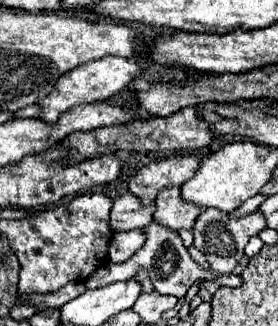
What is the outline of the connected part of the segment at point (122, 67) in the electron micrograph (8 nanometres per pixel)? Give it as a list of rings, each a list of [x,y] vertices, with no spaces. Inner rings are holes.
[[[103,56],[99,60],[77,66],[59,78],[57,88],[51,90],[51,96],[39,100],[39,106],[41,106],[39,118],[45,122],[55,122],[55,120],[59,120],[59,116],[63,112],[71,110],[73,106],[107,100],[107,98],[115,96],[117,92],[121,92],[123,88],[127,88],[137,76],[141,76],[141,72],[143,72],[141,66],[133,58],[121,58],[121,56]]]

